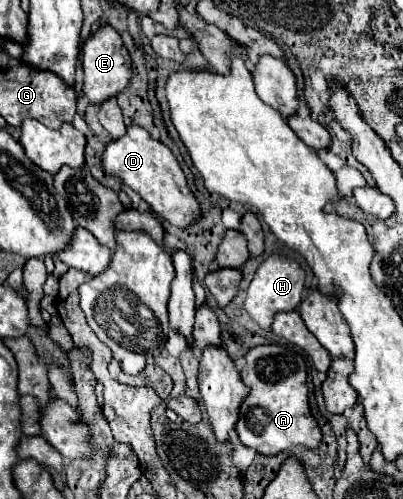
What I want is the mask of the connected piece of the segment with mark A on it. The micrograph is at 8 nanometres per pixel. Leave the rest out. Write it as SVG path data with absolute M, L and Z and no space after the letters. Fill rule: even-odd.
M259 345L249 349L241 379L251 389L241 403L235 427L245 447L261 455L277 455L295 445L307 449L317 449L321 445L321 429L309 411L305 359L295 349L283 345Z

